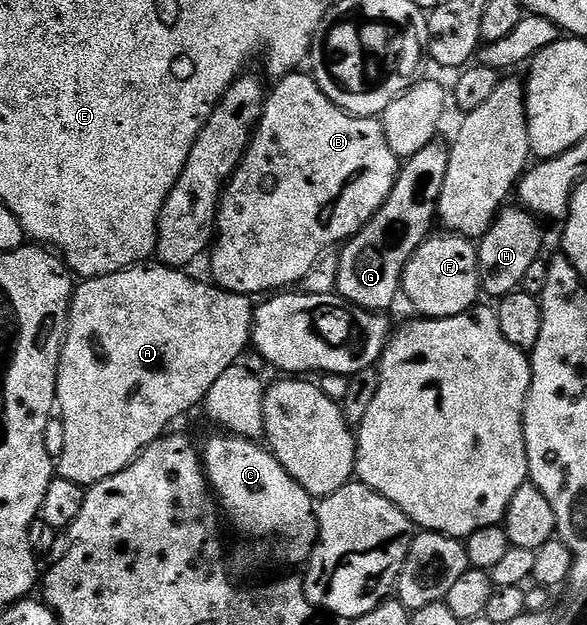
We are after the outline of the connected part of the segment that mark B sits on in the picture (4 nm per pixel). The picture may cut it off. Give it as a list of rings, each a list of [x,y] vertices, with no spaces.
[[[295,70],[289,76],[281,77],[275,84],[278,85],[269,89],[266,105],[262,108],[262,116],[259,118],[258,126],[250,138],[250,146],[222,193],[218,205],[216,243],[209,253],[209,256],[211,255],[210,272],[214,275],[212,277],[213,283],[225,292],[239,292],[240,295],[251,298],[257,297],[257,292],[274,294],[279,290],[301,285],[303,278],[308,274],[308,270],[312,270],[312,266],[316,266],[316,262],[327,250],[333,249],[330,248],[333,244],[335,246],[345,244],[376,215],[380,206],[384,206],[388,194],[392,194],[392,186],[396,182],[400,167],[400,157],[392,154],[392,146],[388,146],[388,142],[384,138],[381,119],[369,116],[352,116],[343,108],[337,108],[320,90],[320,86],[314,81],[313,75],[302,70]]]

